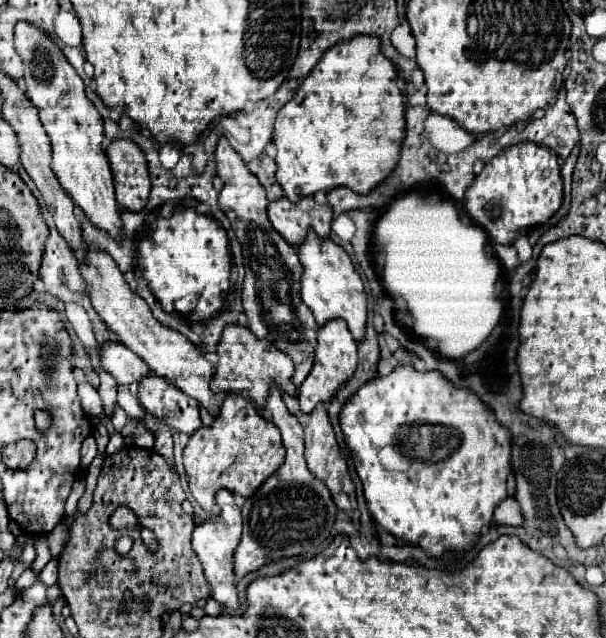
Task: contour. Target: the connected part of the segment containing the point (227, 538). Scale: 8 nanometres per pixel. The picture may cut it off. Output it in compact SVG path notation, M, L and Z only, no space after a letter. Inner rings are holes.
M220 490L216 494L216 502L220 506L220 516L200 524L194 534L192 534L192 548L202 564L204 576L212 586L212 598L216 602L220 602L222 606L230 608L230 610L238 610L240 608L240 600L238 600L238 592L236 592L236 582L234 582L234 574L232 574L232 556L236 552L236 546L240 542L240 534L242 534L242 516L240 516L240 506L234 498L234 494L230 494L228 490Z

